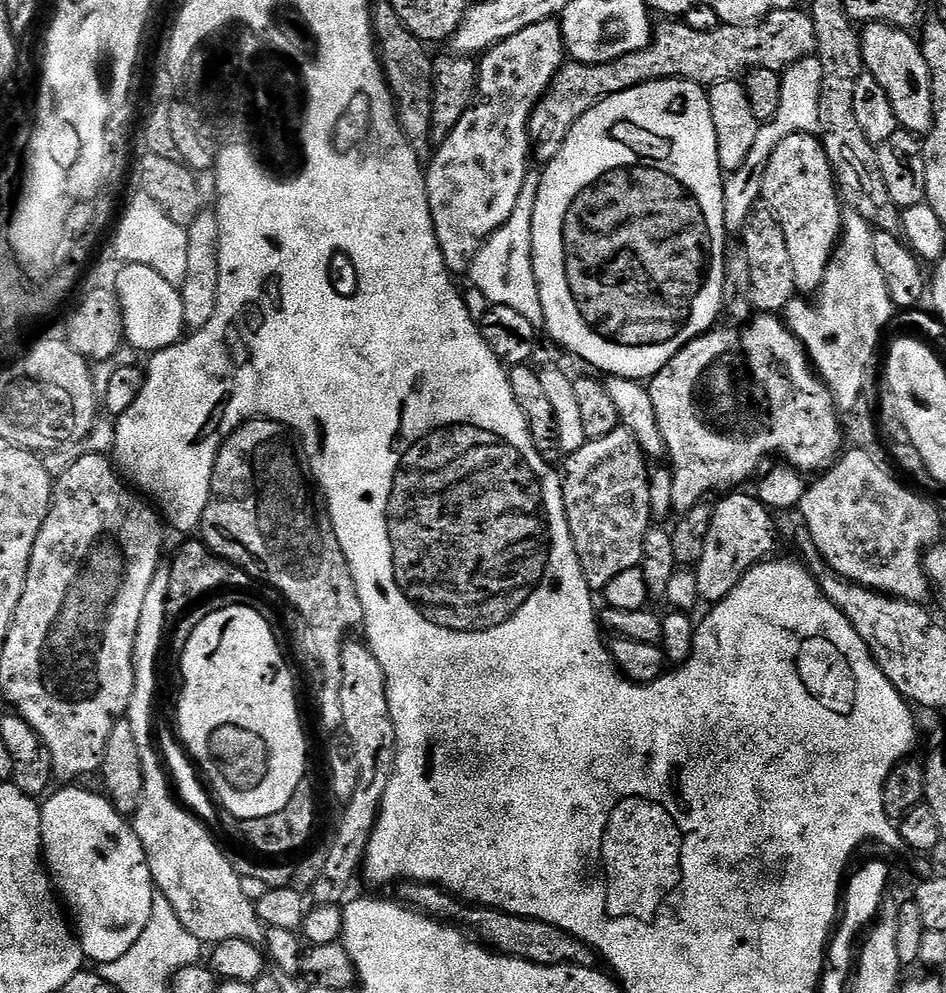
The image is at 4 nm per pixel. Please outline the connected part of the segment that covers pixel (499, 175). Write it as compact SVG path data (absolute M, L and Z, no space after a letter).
M559 19L534 22L518 34L510 34L479 57L476 70L476 95L472 107L462 114L462 118L450 130L450 134L435 149L436 157L426 164L428 201L438 246L448 271L453 274L467 273L474 262L475 254L464 250L466 232L478 232L478 238L489 239L502 227L514 212L518 196L522 193L523 180L530 169L530 141L528 123L538 102L546 94L550 82L566 62L564 35Z

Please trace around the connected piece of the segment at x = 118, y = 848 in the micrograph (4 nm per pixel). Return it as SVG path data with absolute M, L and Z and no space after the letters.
M76 786L64 787L68 788L57 787L43 801L40 809L42 860L63 903L70 912L72 907L72 912L76 915L77 924L74 924L74 928L78 933L80 949L91 963L93 960L100 964L99 966L107 966L118 962L118 958L122 958L122 954L126 954L130 946L134 946L150 922L151 910L154 907L154 885L150 866L146 862L142 842L138 842L135 827L129 821L128 824L124 821L127 819L116 811L107 795L99 791L96 793L87 792L84 788L72 788Z

